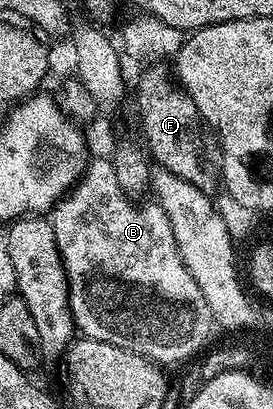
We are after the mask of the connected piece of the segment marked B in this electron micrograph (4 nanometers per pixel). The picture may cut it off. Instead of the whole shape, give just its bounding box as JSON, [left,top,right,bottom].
[51,157,215,360]

